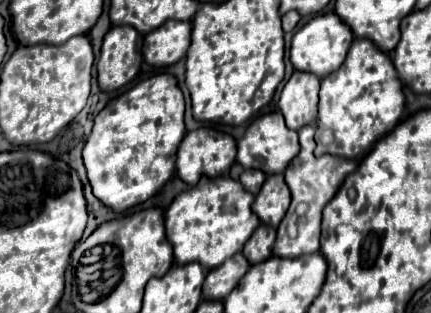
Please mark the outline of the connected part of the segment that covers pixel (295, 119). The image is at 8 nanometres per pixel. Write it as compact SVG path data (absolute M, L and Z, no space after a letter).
M295 70L289 82L285 84L279 108L285 116L287 128L299 130L307 124L313 124L317 118L317 102L319 102L319 84L321 80L315 74Z

